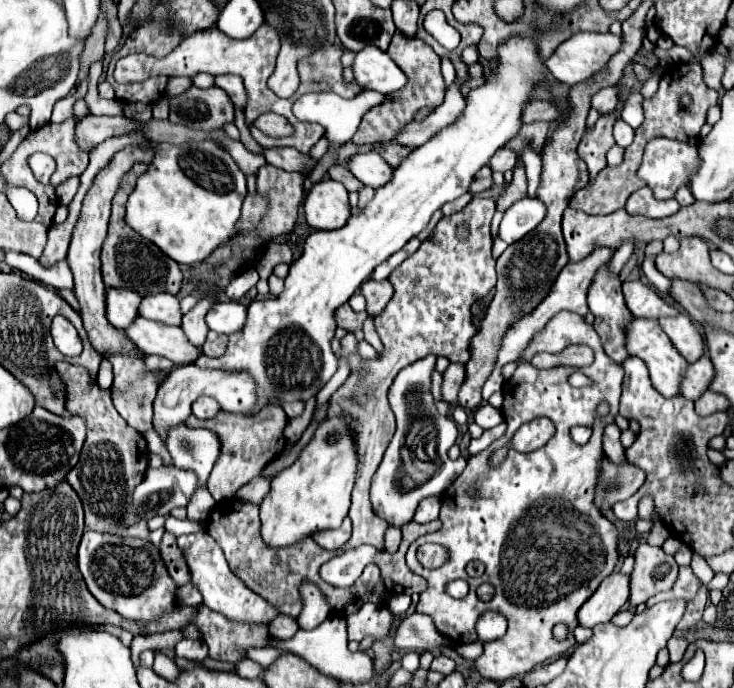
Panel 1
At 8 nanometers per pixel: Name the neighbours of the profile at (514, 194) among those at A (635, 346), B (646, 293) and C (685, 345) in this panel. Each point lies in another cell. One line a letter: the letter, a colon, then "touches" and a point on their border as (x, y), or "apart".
A: apart
B: apart
C: apart

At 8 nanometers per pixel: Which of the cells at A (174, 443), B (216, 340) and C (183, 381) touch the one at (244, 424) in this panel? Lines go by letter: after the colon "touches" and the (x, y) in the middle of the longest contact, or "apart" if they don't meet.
A: touches (219, 445)
B: apart
C: touches (233, 411)

